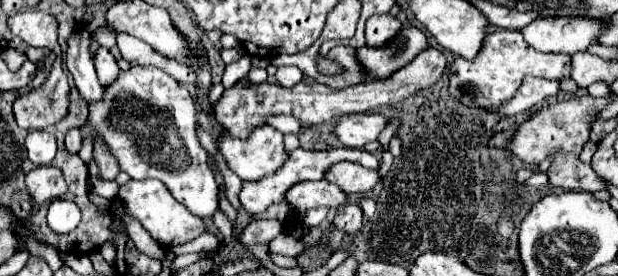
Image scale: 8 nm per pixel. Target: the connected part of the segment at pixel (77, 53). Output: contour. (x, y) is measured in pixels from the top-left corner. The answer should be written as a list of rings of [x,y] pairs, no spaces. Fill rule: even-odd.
[[[85,28],[75,30],[67,40],[67,70],[71,72],[77,90],[87,102],[95,102],[103,98],[103,86],[97,80],[93,56],[89,50],[91,36]]]

